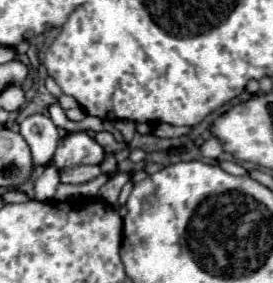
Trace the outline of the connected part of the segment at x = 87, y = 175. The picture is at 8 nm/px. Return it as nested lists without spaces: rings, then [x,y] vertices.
[[[74,166],[74,168],[66,168],[60,174],[60,182],[68,182],[68,184],[84,184],[94,180],[100,174],[100,166]]]

